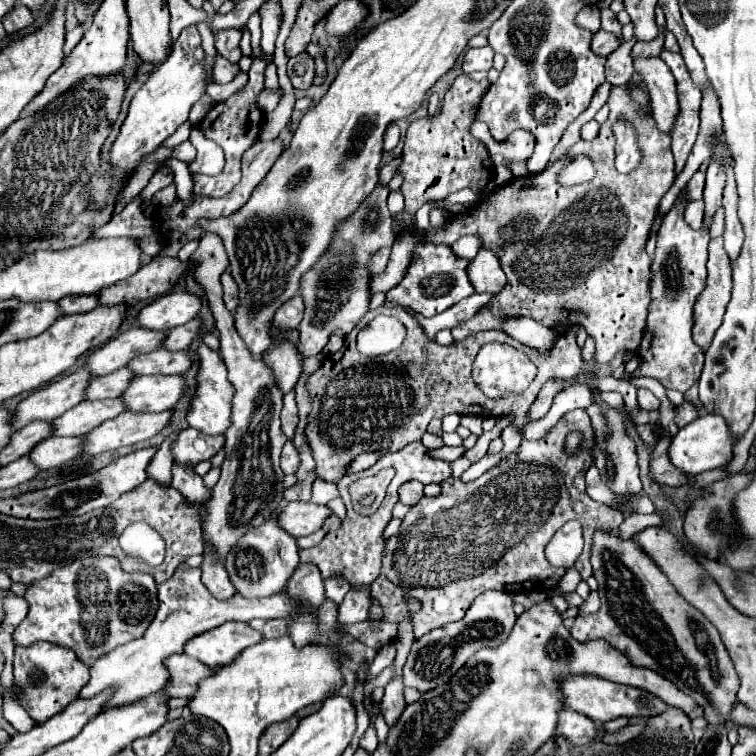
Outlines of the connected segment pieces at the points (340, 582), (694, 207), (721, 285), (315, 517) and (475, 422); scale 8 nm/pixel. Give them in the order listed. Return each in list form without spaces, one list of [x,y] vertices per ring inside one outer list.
[[[330,576],[328,580],[324,580],[324,588],[326,588],[326,596],[336,604],[340,604],[346,592],[350,590],[350,584],[344,576]]]
[[[702,200],[688,202],[688,206],[684,210],[684,220],[688,222],[688,226],[702,228],[702,218],[704,218],[704,202]]]
[[[722,236],[712,238],[708,244],[708,280],[706,288],[694,304],[692,338],[704,350],[710,346],[714,332],[722,324],[726,304],[732,290],[732,266],[722,248]]]
[[[288,502],[282,508],[280,524],[294,538],[300,538],[300,536],[308,536],[308,534],[320,530],[328,516],[332,516],[332,510],[328,506],[324,506],[324,504]]]
[[[464,414],[462,420],[460,420],[460,424],[466,426],[476,436],[482,434],[482,416],[468,416],[468,414]]]

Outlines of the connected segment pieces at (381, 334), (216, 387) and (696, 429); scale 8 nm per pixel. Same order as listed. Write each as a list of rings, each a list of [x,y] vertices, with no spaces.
[[[376,316],[358,334],[358,352],[374,358],[398,348],[404,340],[404,326],[392,316]]]
[[[204,344],[198,348],[198,356],[200,356],[200,374],[198,374],[198,390],[196,390],[196,398],[192,402],[192,408],[188,412],[188,424],[208,436],[216,436],[216,434],[224,434],[230,426],[232,426],[232,398],[234,398],[234,388],[230,384],[230,380],[226,378],[226,366],[222,362],[222,358],[208,350]]]
[[[706,414],[706,416],[696,418],[692,424],[688,424],[688,426],[678,430],[678,434],[672,438],[668,456],[670,456],[670,462],[678,470],[682,470],[684,474],[696,476],[700,472],[726,466],[734,458],[734,444],[736,442],[738,440],[732,436],[730,426],[728,426],[728,422],[722,416]]]

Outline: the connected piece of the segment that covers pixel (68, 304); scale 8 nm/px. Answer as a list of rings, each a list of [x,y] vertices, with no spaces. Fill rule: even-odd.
[[[78,294],[78,296],[66,296],[58,304],[64,310],[64,314],[80,314],[80,312],[94,310],[100,302],[96,294]]]

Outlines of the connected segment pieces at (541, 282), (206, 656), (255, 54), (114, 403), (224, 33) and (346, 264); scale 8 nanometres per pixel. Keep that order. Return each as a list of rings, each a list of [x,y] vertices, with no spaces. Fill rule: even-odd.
[[[632,84],[612,86],[612,110],[608,120],[600,126],[600,134],[586,142],[581,139],[572,146],[564,160],[560,160],[542,174],[536,174],[532,178],[520,178],[504,184],[501,190],[492,194],[486,202],[469,207],[465,213],[457,213],[450,216],[444,230],[438,230],[438,234],[432,238],[432,242],[442,242],[452,246],[460,236],[464,234],[478,234],[482,238],[482,244],[486,248],[492,248],[498,252],[498,258],[502,262],[502,268],[508,270],[508,282],[502,288],[500,294],[492,298],[492,304],[482,308],[466,326],[466,334],[476,334],[482,330],[500,330],[502,322],[508,318],[520,318],[528,316],[544,326],[582,326],[588,336],[596,342],[596,364],[594,373],[608,364],[618,352],[636,352],[642,340],[642,330],[646,324],[646,308],[648,308],[648,278],[650,278],[650,262],[652,258],[646,254],[646,240],[650,236],[652,222],[658,214],[660,198],[668,192],[668,188],[674,184],[674,160],[670,152],[670,134],[664,134],[658,130],[656,120],[650,112],[640,110],[640,104],[632,98]],[[620,118],[626,118],[636,124],[640,146],[644,152],[644,160],[638,168],[638,172],[622,176],[614,168],[614,136],[612,136],[612,124]],[[578,154],[586,154],[596,170],[596,176],[582,186],[562,186],[558,182],[560,172],[564,170],[571,160]]]
[[[228,622],[228,624],[222,624],[220,628],[208,630],[200,636],[192,638],[184,650],[188,656],[200,660],[206,666],[222,668],[222,666],[228,666],[230,662],[234,662],[244,648],[254,646],[262,640],[264,640],[264,636],[260,632],[256,632],[250,624]]]
[[[258,12],[250,16],[246,28],[248,28],[250,34],[252,34],[252,54],[250,54],[250,56],[252,56],[252,58],[262,58],[264,54],[260,52],[260,18],[258,18]]]
[[[120,398],[110,400],[84,400],[70,408],[64,416],[52,420],[54,436],[82,436],[92,428],[98,428],[104,420],[110,420],[126,412],[126,404]]]
[[[220,30],[214,34],[214,46],[216,46],[216,52],[232,62],[238,62],[242,52],[238,48],[238,42],[240,42],[240,36],[242,32],[240,30]]]
[[[378,184],[360,208],[336,226],[328,250],[308,272],[304,272],[300,280],[300,296],[304,298],[304,318],[298,326],[300,352],[308,352],[308,356],[322,352],[332,334],[346,336],[368,312],[372,298],[372,272],[368,270],[368,262],[380,248],[392,246],[396,238],[392,230],[392,216],[386,206],[388,194],[388,186]]]

